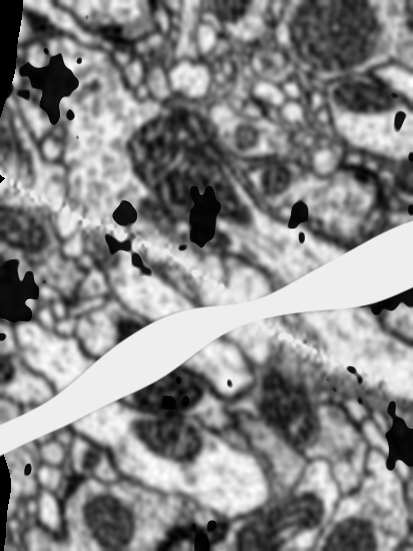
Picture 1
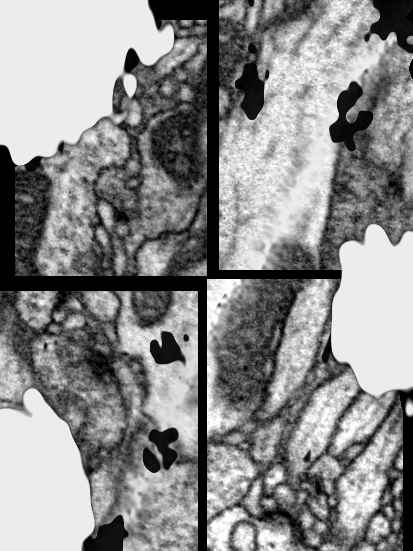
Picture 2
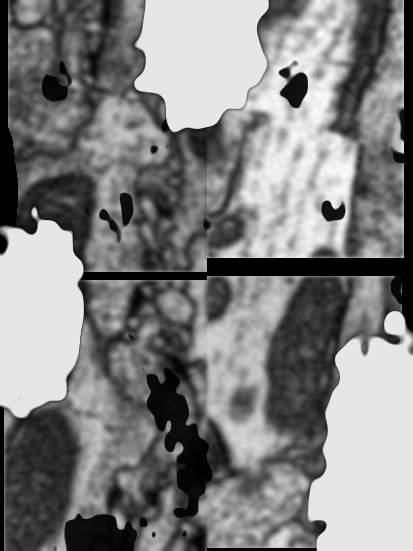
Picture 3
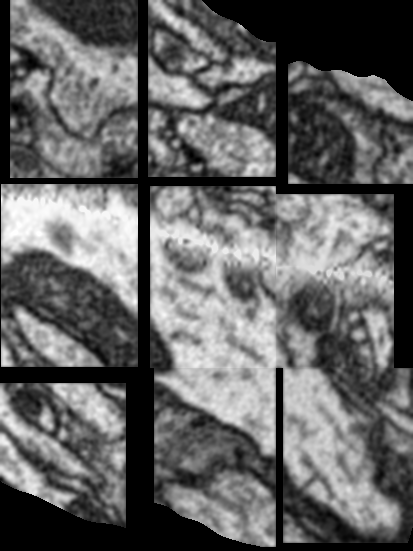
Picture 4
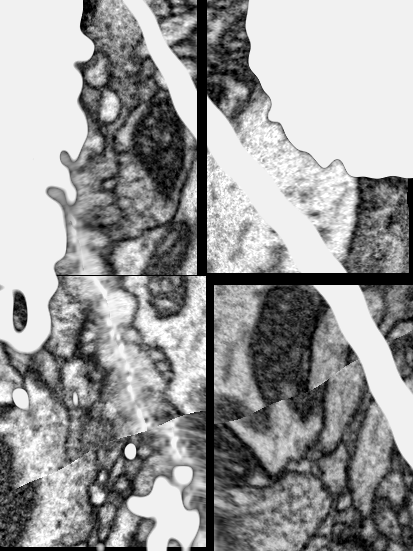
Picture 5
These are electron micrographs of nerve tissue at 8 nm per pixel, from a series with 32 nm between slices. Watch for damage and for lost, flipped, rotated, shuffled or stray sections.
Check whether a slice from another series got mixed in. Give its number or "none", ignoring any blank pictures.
1

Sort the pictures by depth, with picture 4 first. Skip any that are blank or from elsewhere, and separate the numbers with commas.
4, 3, 2, 5

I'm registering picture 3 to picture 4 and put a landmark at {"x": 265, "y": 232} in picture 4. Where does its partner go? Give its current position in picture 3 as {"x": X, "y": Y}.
{"x": 173, "y": 212}

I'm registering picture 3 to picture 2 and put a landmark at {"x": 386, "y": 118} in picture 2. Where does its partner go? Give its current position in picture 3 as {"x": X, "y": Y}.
{"x": 371, "y": 113}

